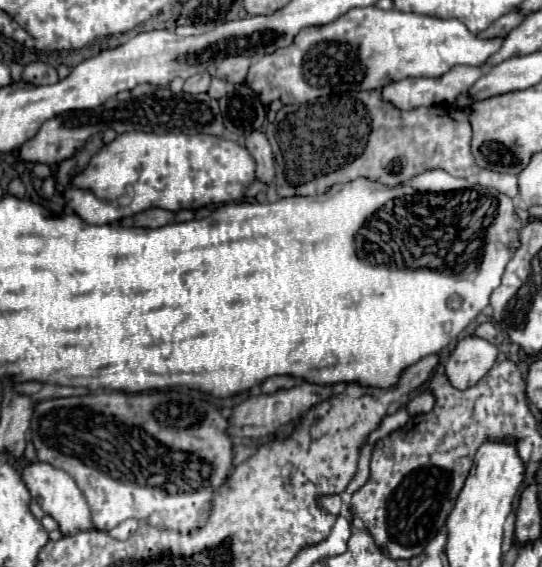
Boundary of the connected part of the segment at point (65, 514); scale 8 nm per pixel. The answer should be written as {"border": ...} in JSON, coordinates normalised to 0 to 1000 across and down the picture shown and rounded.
{"border":[[[55,817],[44,827],[41,838],[59,880],[77,894],[81,905],[89,905],[100,919],[107,919],[107,929],[114,944],[137,944],[159,933],[173,933],[173,922],[166,915],[166,891],[159,887],[155,869],[144,862],[140,848],[114,827],[96,824],[89,817]]]}

